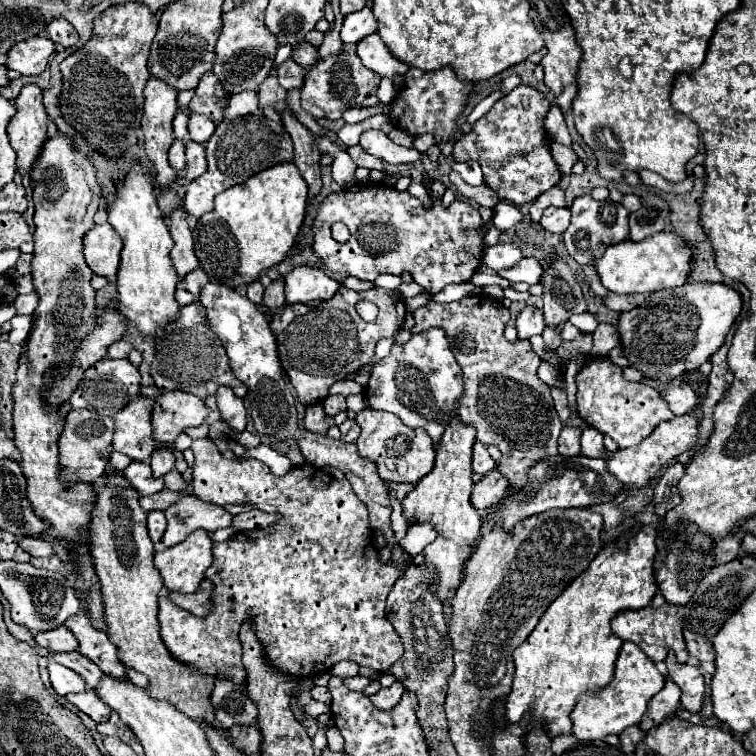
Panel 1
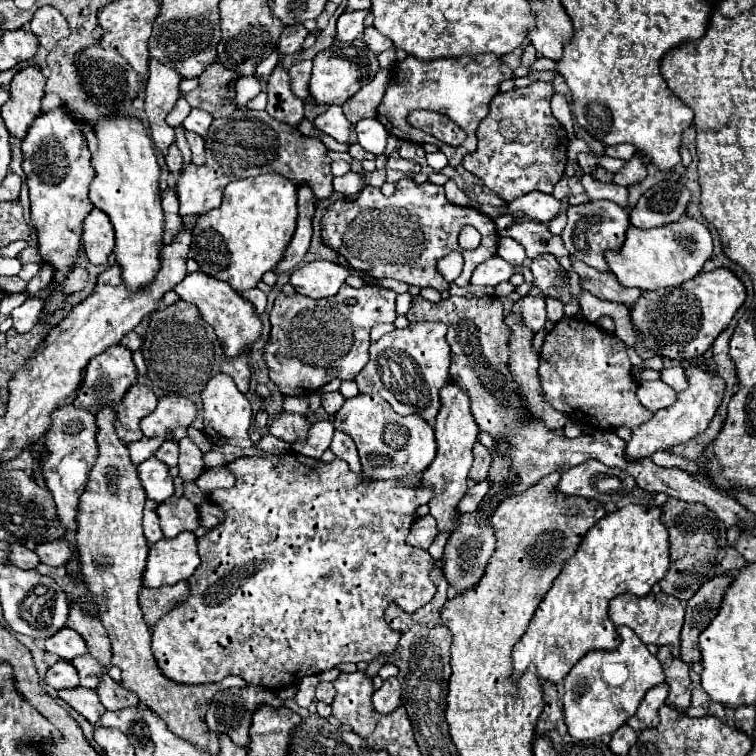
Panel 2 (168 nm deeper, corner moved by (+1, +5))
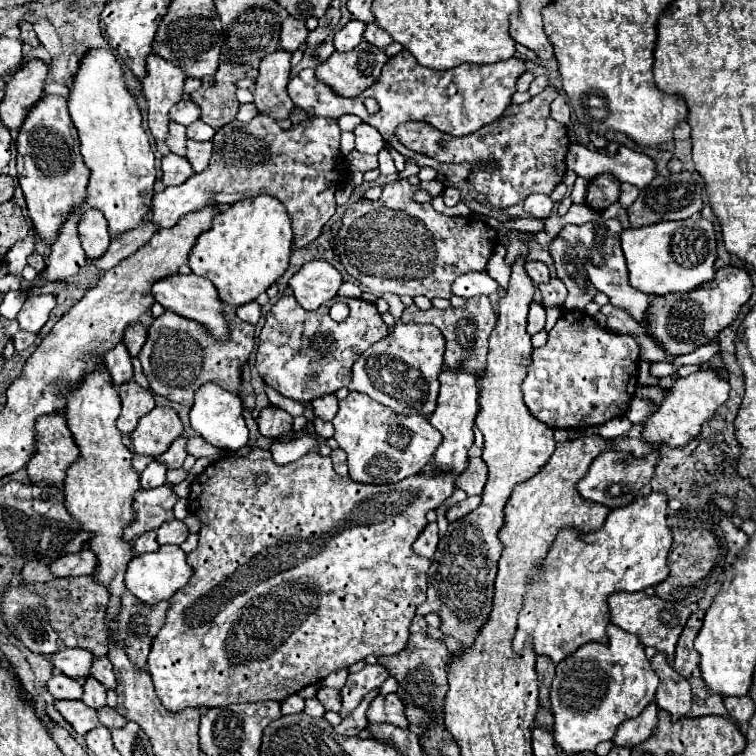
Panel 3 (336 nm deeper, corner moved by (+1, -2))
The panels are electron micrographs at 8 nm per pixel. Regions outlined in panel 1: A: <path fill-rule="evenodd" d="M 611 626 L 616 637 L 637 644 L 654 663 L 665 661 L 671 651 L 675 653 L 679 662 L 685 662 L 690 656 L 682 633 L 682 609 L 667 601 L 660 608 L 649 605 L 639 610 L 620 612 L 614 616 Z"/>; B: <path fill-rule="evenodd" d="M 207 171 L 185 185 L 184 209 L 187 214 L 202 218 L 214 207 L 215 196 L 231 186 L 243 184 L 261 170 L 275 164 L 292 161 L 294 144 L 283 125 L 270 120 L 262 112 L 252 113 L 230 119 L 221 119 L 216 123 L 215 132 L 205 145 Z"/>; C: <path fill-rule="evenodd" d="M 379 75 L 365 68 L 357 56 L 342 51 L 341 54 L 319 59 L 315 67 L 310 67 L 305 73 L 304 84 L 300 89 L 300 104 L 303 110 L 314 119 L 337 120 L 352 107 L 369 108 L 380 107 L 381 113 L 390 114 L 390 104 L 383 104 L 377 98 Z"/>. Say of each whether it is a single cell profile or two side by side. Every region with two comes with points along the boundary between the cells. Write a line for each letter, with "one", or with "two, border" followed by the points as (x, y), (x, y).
A: one
B: one
C: one

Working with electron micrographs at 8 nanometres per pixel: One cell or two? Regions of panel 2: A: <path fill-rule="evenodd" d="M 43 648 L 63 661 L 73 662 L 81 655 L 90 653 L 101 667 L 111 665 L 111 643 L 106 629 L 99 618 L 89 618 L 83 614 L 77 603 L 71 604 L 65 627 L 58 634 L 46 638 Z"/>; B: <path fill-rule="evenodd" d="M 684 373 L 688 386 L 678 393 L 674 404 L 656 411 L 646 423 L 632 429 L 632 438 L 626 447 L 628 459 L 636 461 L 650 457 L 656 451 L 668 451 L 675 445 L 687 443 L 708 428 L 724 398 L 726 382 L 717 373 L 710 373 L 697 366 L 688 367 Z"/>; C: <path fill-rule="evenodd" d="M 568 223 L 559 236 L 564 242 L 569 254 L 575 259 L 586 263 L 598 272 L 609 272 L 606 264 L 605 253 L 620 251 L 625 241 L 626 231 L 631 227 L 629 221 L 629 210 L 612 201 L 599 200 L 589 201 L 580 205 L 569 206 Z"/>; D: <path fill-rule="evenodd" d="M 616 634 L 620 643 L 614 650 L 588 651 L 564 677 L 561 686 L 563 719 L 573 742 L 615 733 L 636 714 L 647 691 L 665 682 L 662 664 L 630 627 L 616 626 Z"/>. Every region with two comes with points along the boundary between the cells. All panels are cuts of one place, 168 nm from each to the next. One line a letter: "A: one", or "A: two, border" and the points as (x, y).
A: two, border (65, 626), (72, 628), (82, 638), (88, 652)
B: one
C: one
D: one

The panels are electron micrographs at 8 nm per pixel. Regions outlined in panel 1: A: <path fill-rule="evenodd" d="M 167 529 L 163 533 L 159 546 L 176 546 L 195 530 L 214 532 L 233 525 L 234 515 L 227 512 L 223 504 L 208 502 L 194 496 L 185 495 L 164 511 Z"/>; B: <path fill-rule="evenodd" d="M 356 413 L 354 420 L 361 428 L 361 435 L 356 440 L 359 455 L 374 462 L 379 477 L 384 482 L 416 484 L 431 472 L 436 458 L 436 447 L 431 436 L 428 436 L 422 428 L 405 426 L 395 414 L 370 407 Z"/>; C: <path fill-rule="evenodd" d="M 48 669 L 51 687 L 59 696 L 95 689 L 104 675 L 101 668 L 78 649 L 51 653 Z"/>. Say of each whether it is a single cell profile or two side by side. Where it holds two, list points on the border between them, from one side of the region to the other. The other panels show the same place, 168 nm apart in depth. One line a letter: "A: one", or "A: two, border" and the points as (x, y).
A: one
B: one
C: two, border (51, 660), (74, 670), (88, 688)

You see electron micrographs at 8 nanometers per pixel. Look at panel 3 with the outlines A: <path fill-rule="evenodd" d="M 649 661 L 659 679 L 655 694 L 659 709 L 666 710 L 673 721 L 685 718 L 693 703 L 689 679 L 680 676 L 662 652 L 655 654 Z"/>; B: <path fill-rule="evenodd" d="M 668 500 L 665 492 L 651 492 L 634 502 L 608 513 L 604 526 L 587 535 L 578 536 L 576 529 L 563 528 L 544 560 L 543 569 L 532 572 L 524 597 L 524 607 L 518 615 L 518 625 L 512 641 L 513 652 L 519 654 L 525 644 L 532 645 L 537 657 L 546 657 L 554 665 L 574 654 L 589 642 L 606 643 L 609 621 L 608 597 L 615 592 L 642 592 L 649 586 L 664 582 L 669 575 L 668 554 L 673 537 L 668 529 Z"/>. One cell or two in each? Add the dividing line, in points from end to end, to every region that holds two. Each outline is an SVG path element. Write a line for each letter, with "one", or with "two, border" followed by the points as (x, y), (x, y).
A: one
B: one

